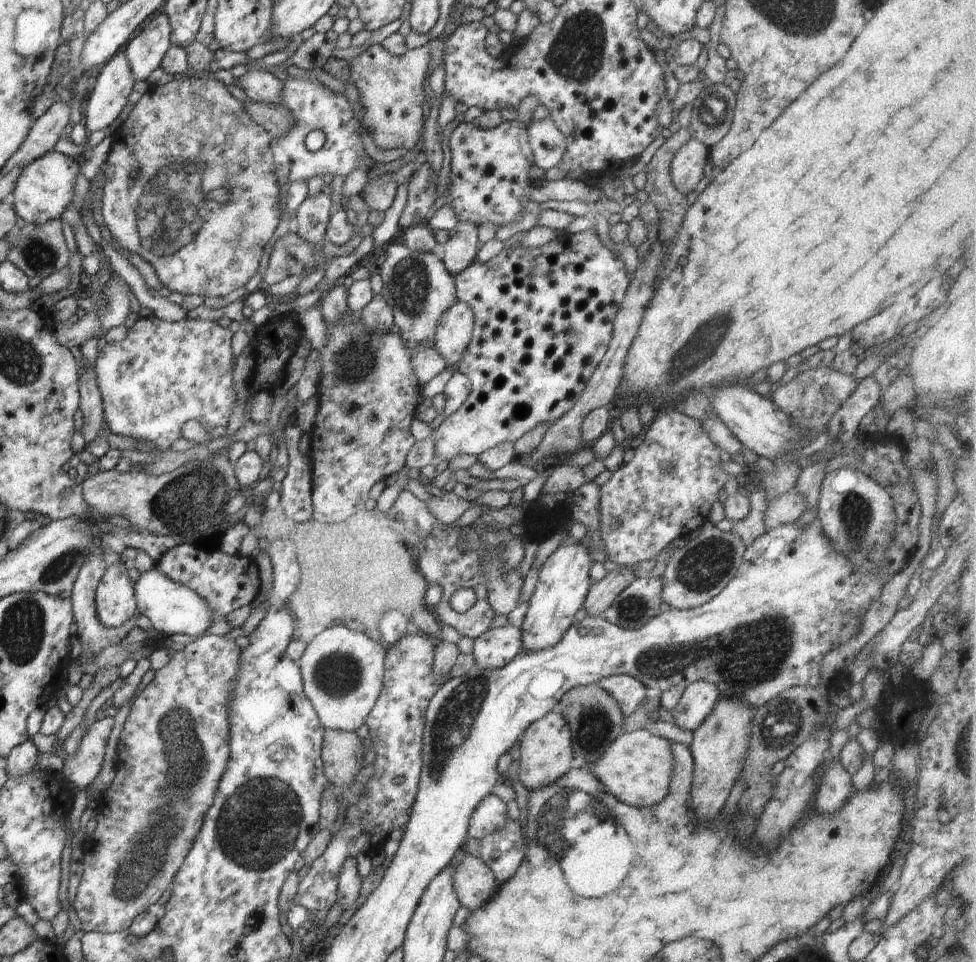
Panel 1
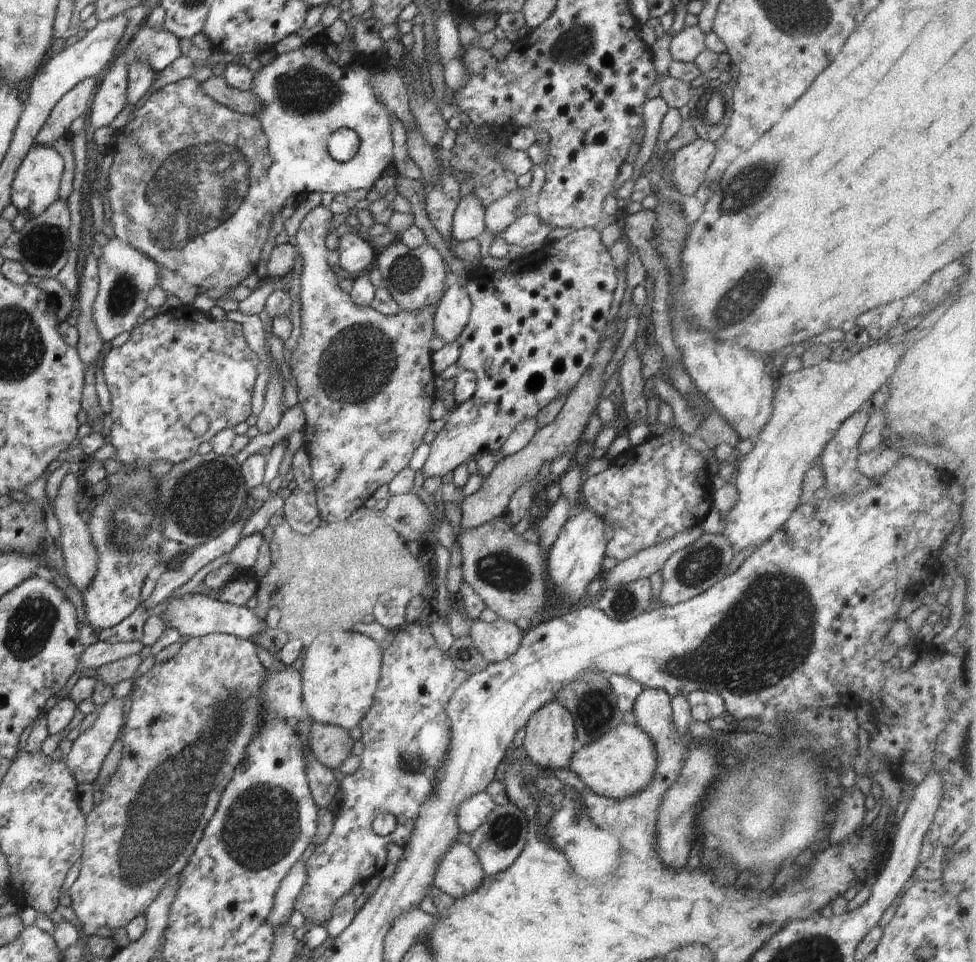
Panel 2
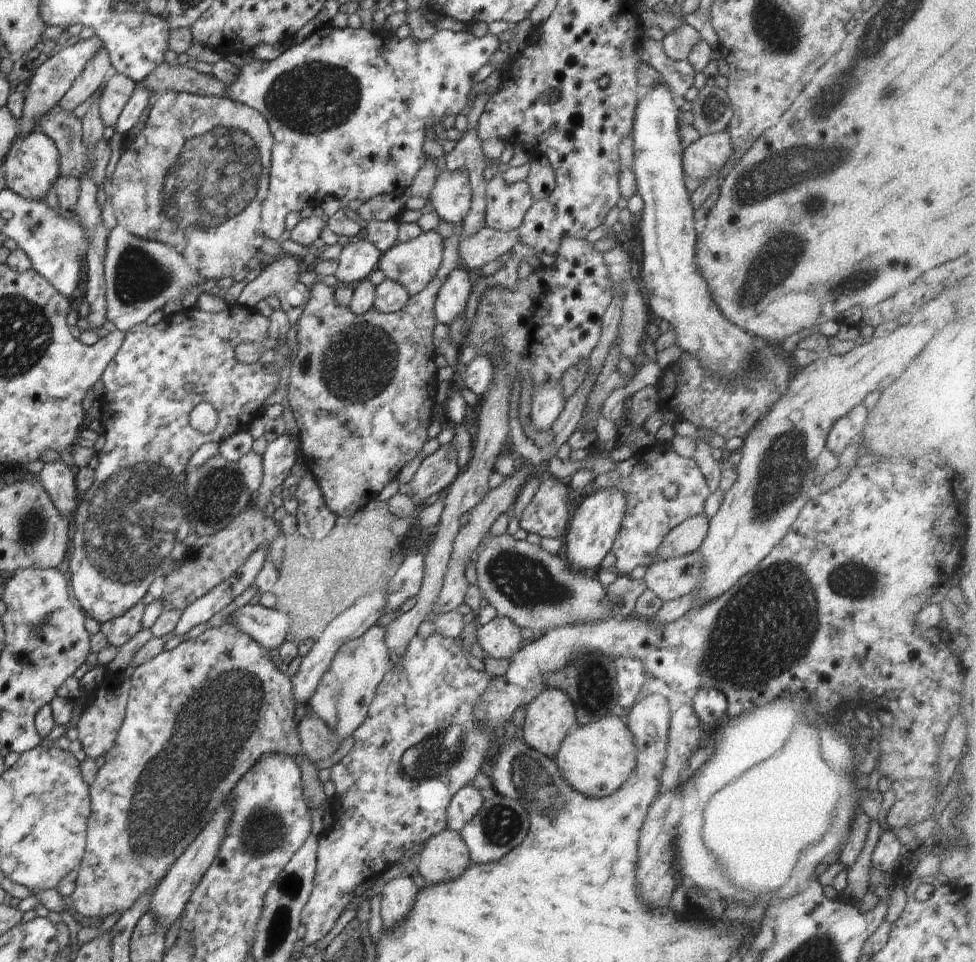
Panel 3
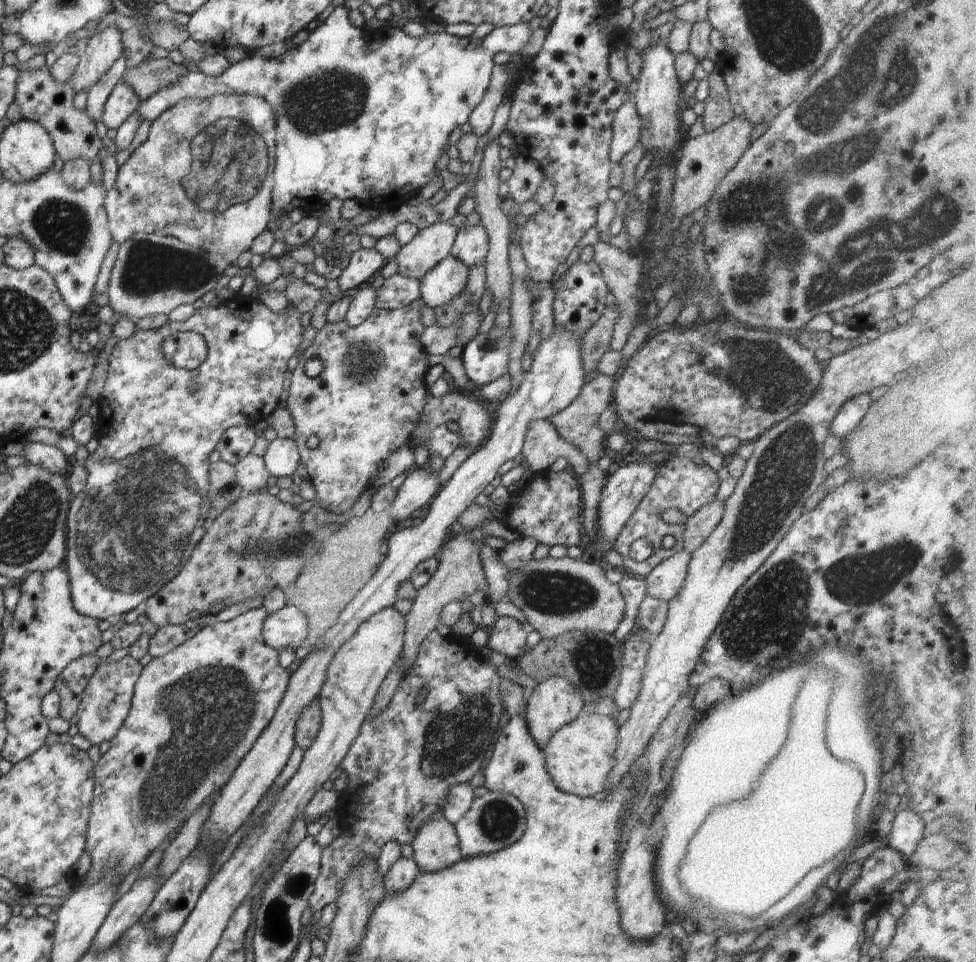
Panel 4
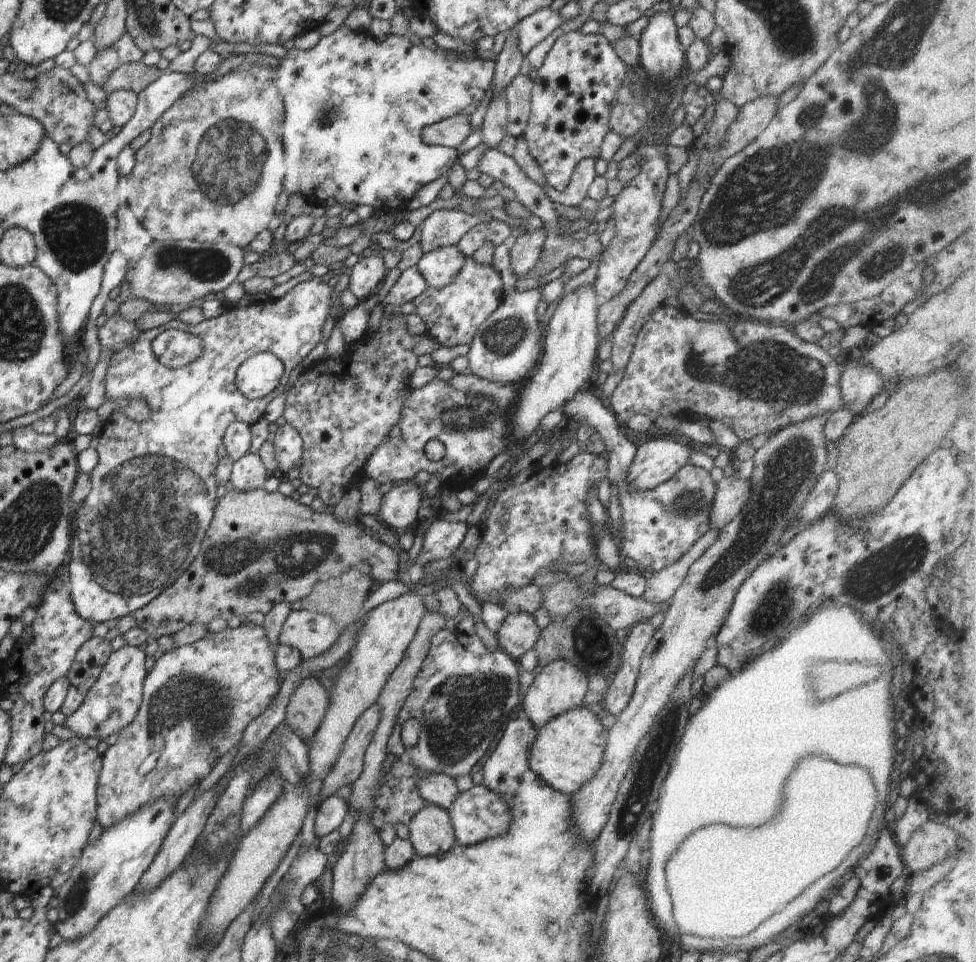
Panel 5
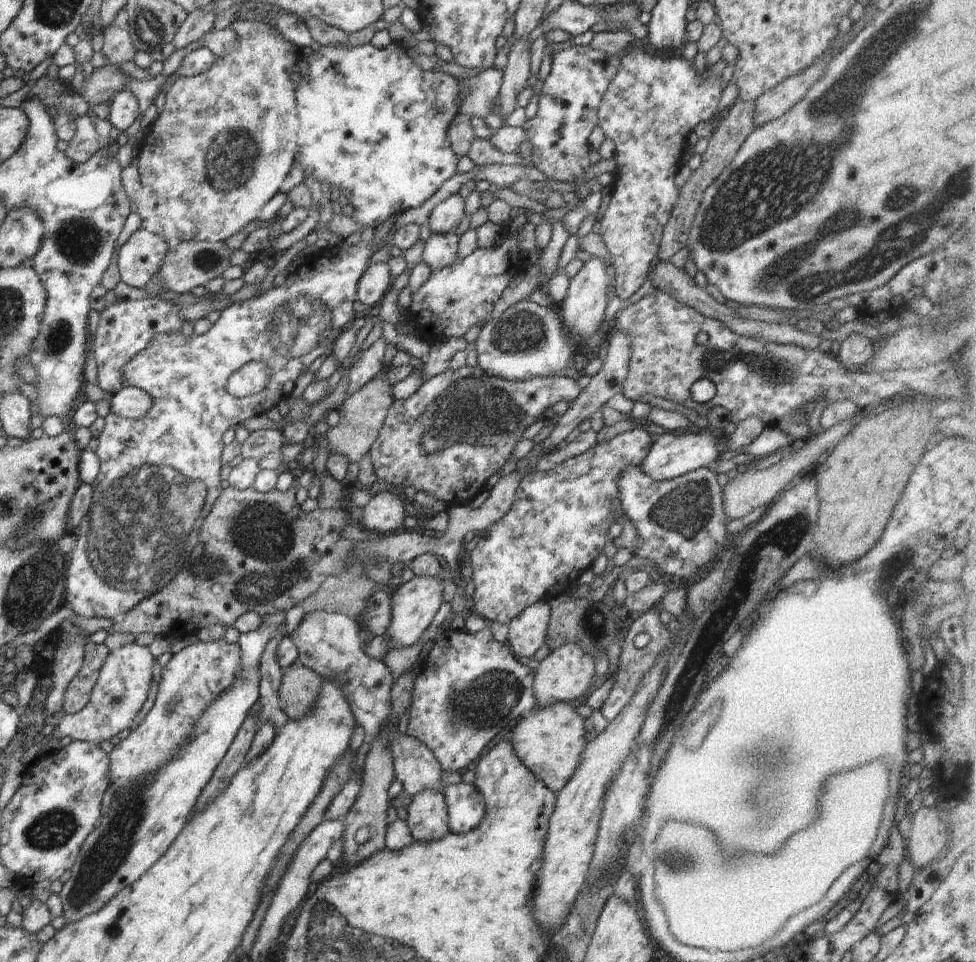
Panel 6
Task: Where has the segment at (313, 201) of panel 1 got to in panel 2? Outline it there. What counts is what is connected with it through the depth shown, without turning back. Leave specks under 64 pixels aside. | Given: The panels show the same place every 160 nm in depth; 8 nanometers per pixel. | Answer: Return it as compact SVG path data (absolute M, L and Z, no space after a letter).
M323 205L314 208L306 218L302 220L300 229L293 239L294 246L302 255L304 274L299 278L300 281L300 300L302 301L301 317L302 330L298 338L298 347L292 354L291 359L291 377L294 386L297 388L297 398L302 405L304 415L306 415L306 424L302 430L305 433L306 441L304 448L309 457L311 470L313 473L313 482L315 485L317 510L320 519L325 523L338 523L347 520L353 512L364 507L365 502L371 498L378 488L389 484L394 477L403 469L409 467L410 459L414 451L423 444L423 437L432 421L430 419L430 410L432 402L437 398L435 394L435 378L431 368L431 348L429 343L434 337L433 332L433 312L436 305L421 309L419 312L410 313L401 310L399 314L385 316L379 314L371 307L357 307L352 303L348 293L344 293L339 288L340 278L337 277L327 264L329 250L326 247L327 235L332 230L333 218L335 216Z

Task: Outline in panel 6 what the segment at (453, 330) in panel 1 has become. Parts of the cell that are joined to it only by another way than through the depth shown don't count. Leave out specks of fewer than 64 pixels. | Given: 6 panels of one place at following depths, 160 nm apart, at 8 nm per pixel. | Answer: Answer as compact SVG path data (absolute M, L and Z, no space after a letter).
M432 233L425 242L422 262L426 263L434 273L456 263L458 243L459 237L456 234Z

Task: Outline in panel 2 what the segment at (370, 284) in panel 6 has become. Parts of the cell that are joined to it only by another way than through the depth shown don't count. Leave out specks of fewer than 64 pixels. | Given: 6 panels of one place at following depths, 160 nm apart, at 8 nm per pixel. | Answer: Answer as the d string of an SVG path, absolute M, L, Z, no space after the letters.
M348 230L340 236L340 239L336 251L340 257L339 265L344 269L344 273L355 275L366 271L375 260L378 251L352 230Z

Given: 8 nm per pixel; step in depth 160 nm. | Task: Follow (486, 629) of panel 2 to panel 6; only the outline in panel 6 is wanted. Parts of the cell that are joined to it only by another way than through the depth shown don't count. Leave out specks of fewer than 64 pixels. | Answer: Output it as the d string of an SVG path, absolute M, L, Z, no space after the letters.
M547 600L528 605L510 621L507 644L516 658L533 656L548 638L551 606Z

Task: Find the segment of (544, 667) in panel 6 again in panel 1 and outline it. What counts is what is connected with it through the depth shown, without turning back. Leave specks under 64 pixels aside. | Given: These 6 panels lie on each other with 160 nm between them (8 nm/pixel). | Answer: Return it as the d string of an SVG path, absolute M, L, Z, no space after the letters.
M554 712L536 720L525 732L520 744L520 770L518 778L529 792L555 784L572 769L575 753L572 745L572 732L566 718Z

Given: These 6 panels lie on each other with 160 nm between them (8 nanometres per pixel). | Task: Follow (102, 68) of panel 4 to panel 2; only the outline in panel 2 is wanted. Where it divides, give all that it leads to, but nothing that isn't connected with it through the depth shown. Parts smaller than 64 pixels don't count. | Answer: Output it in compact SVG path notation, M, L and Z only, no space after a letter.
M90 77L79 82L60 98L50 111L50 116L34 138L33 146L50 146L69 131L69 126L78 117L84 117L88 102L94 94L97 77Z

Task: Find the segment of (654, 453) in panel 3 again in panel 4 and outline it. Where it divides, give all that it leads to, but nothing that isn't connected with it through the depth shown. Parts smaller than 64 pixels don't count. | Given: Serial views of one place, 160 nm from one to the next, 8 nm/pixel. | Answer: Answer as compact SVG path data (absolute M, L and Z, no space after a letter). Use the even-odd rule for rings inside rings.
M678 456L673 460L668 460L664 464L658 465L656 470L656 478L652 482L648 494L642 498L640 506L633 512L632 517L624 524L624 528L620 532L620 536L616 538L614 550L624 559L624 565L620 570L636 577L646 577L660 562L664 562L681 552L684 548L684 530L686 523L682 524L666 524L662 519L662 514L666 510L679 510L684 516L690 518L701 507L709 506L716 500L718 489L721 485L721 479L717 474L704 462L695 461L684 456ZM664 536L674 536L676 544L670 550L666 550L662 546ZM640 538L645 538L652 546L652 555L646 558L644 562L635 562L629 557L632 543Z

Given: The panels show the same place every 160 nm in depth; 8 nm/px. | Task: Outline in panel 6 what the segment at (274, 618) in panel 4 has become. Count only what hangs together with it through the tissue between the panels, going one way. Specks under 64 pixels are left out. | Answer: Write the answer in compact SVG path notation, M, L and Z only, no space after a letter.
M317 610L305 614L301 618L298 626L296 626L296 629L288 634L288 637L294 641L299 652L298 662L306 668L317 672L324 680L329 679L337 683L350 705L350 710L357 724L364 728L365 734L374 736L382 727L391 728L391 723L387 716L391 711L390 691L393 676L391 675L390 669L382 660L368 657L363 652L364 643L360 638L359 632L360 628L357 620L342 613L329 613L325 610Z

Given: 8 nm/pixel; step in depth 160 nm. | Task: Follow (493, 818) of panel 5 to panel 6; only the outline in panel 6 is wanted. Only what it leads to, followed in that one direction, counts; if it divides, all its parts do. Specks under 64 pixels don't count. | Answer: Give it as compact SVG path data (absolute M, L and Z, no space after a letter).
M459 783L443 788L449 816L449 830L466 834L474 830L485 815L485 796L469 783Z

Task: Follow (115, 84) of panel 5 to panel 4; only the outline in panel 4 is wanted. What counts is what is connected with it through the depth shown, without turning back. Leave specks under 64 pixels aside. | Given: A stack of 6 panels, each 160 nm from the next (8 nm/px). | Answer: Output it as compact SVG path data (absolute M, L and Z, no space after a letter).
M149 59L138 66L128 66L122 82L126 82L140 100L146 100L158 90L176 84L187 71L183 64L173 64L169 59Z

